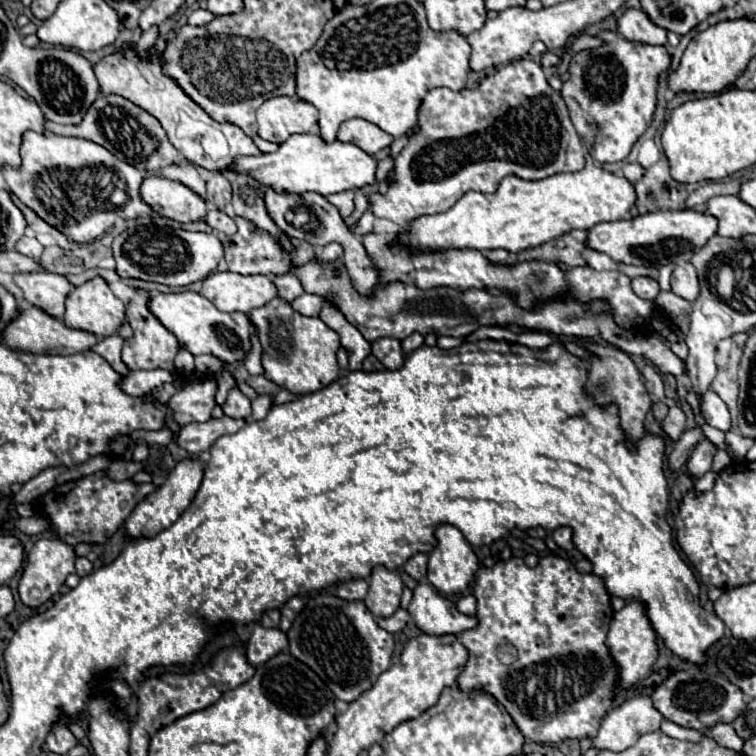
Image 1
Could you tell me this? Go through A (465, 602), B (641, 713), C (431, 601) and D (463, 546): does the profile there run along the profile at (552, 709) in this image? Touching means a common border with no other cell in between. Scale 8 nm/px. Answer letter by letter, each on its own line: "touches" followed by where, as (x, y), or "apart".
A: touches (475, 602)
B: touches (601, 721)
C: touches (470, 628)
D: touches (474, 577)

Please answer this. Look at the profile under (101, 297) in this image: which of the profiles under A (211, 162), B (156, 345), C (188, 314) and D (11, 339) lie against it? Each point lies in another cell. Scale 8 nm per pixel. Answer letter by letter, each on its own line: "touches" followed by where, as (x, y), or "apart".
A: apart
B: touches (125, 313)
C: apart
D: touches (80, 328)

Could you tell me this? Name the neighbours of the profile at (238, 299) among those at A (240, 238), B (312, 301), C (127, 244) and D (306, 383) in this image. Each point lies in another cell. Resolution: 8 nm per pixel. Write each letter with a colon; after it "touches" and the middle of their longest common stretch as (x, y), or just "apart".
A: touches (249, 274)
B: apart
C: touches (207, 275)
D: touches (262, 304)

